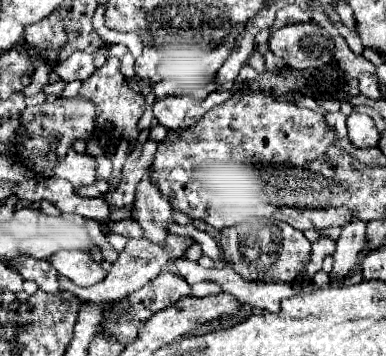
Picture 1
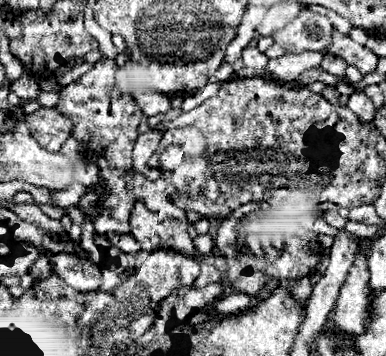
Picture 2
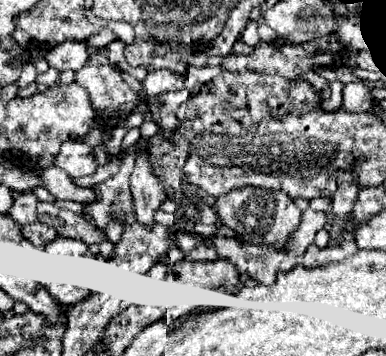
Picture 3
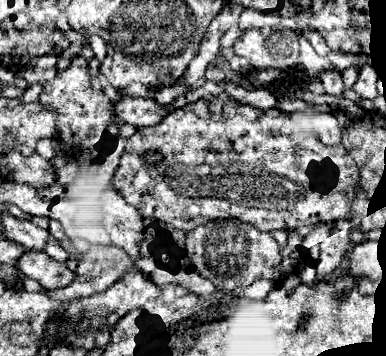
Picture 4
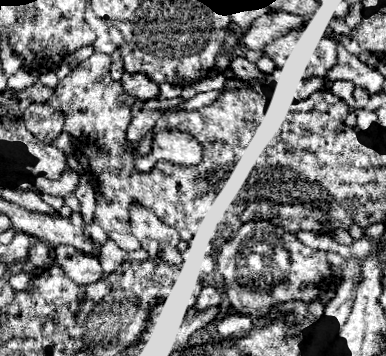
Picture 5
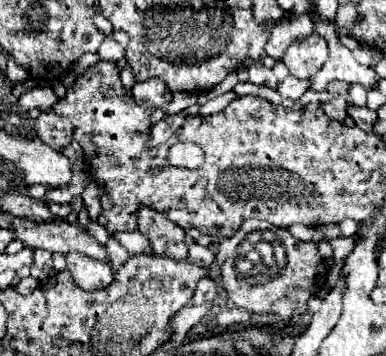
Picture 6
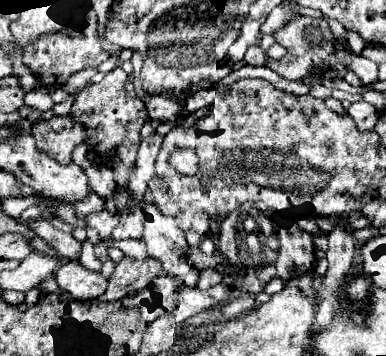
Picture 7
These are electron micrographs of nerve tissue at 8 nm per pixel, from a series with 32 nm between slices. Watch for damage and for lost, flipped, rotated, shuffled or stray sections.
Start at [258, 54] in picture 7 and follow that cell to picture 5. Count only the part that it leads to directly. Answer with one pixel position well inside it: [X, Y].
[243, 69]

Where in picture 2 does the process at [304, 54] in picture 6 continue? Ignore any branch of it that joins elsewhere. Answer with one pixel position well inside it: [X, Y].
[310, 32]

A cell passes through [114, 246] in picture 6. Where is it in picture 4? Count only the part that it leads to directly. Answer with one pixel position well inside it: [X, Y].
[99, 268]

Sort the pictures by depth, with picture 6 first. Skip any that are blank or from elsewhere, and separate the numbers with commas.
6, 5, 2, 7, 4, 1, 3

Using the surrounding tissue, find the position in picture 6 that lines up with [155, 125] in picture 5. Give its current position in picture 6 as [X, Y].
[169, 138]

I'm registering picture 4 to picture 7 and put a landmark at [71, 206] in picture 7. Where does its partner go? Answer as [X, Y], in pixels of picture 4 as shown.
[31, 193]

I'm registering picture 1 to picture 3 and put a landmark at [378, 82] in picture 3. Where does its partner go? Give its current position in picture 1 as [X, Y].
[382, 115]

